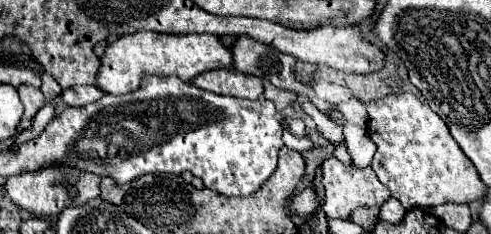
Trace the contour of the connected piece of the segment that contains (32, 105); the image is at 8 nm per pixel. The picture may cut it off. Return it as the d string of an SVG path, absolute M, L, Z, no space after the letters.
M21 84L17 88L17 92L19 92L21 102L25 106L25 116L23 116L21 126L23 128L29 128L31 122L33 122L33 118L35 118L35 114L37 114L37 110L45 104L45 96L43 96L43 92L39 88L35 88L31 84Z

